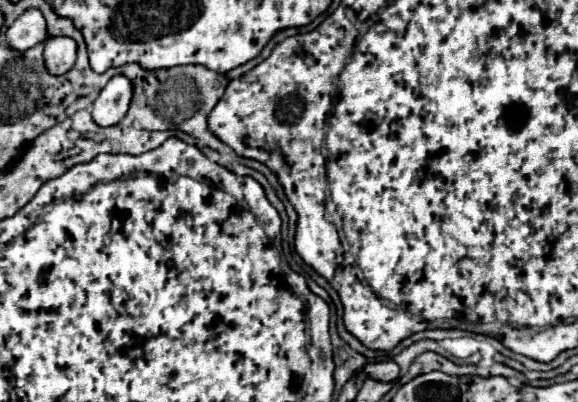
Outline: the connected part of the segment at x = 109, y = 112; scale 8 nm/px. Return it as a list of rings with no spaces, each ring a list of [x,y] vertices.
[[[113,76],[91,106],[93,120],[101,126],[113,126],[121,122],[121,118],[129,110],[131,96],[133,96],[131,80],[127,76]]]

